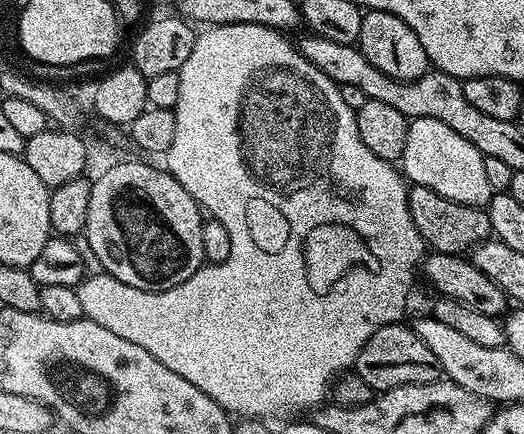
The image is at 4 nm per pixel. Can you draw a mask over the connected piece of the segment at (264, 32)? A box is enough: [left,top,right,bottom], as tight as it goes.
[75,23,426,417]

